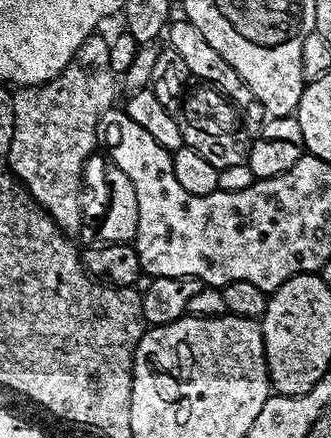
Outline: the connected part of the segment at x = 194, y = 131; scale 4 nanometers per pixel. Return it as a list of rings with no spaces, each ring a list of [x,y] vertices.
[[[210,86],[195,87],[199,88],[192,87],[184,95],[177,113],[184,145],[197,150],[201,158],[213,162],[213,166],[217,169],[244,163],[249,151],[249,137],[243,131],[243,122],[235,105]]]

